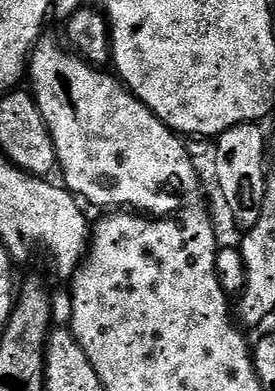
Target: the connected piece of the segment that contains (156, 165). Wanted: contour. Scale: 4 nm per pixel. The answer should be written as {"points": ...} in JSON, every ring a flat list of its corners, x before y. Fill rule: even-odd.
{"points":[[40,38,31,53,29,83,31,79,30,90,35,104,41,109,41,117,45,117,53,137,57,171,63,174,62,186,84,204,92,203,95,207,130,209,148,217,174,216,179,202,199,187,195,163,183,144,186,142,131,94,114,74,96,67,82,55,72,53,60,40,59,44,57,40,47,38]]}

